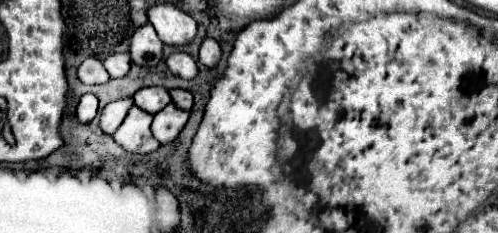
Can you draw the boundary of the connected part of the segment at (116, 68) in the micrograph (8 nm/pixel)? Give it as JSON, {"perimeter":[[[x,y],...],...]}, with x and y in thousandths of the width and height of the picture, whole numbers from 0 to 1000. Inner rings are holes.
{"perimeter":[[[229,227],[229,236],[221,236],[221,245],[209,262],[209,288],[213,288],[213,305],[221,313],[225,339],[257,322],[257,313],[261,313],[261,279],[265,279],[261,227]]]}

